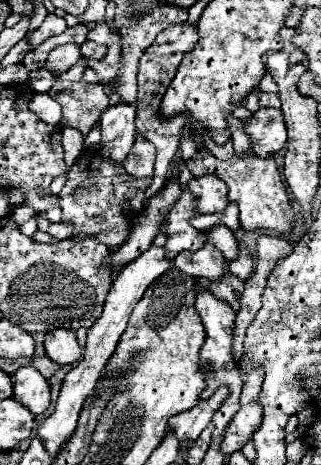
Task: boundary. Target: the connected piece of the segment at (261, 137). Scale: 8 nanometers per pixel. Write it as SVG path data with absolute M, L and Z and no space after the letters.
M259 108L249 120L243 122L243 128L251 138L251 146L257 156L275 154L287 142L287 130L283 126L281 110Z

